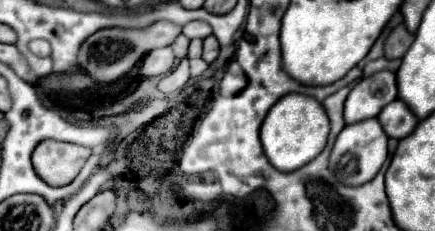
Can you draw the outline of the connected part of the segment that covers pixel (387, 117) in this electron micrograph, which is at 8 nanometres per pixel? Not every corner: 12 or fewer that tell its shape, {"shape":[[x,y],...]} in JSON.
{"shape":[[400,100],[378,114],[384,132],[402,140],[416,128],[416,116]]}

